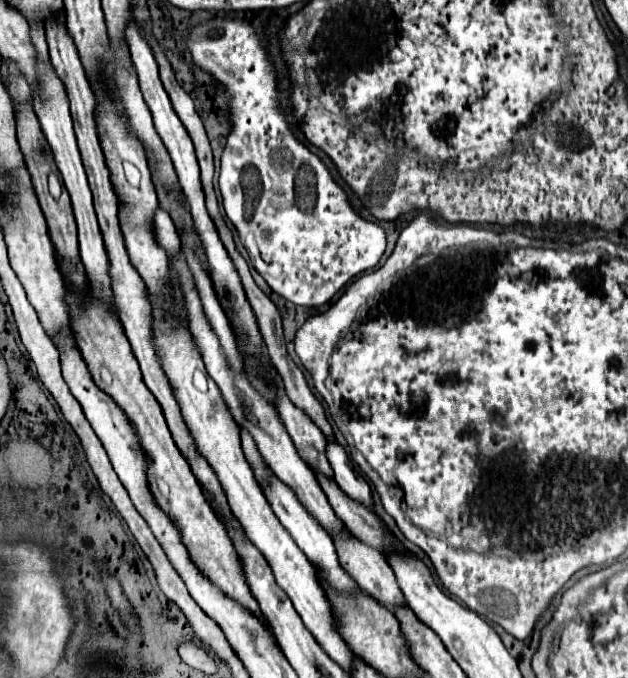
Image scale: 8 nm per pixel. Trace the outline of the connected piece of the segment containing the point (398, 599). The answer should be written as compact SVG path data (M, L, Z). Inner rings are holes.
M353 536L351 540L335 540L335 548L339 562L343 568L347 568L347 572L351 572L353 580L363 588L363 592L391 612L395 612L395 608L407 606L391 566L377 550L361 544Z

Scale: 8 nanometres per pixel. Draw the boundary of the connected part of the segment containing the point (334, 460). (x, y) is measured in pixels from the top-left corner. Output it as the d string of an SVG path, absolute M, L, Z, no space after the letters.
M333 442L327 446L327 458L331 460L331 468L335 472L335 482L339 484L339 488L347 496L351 496L351 500L355 500L371 510L373 508L371 486L367 484L363 474L353 466L353 462L345 454L345 450L337 442Z

